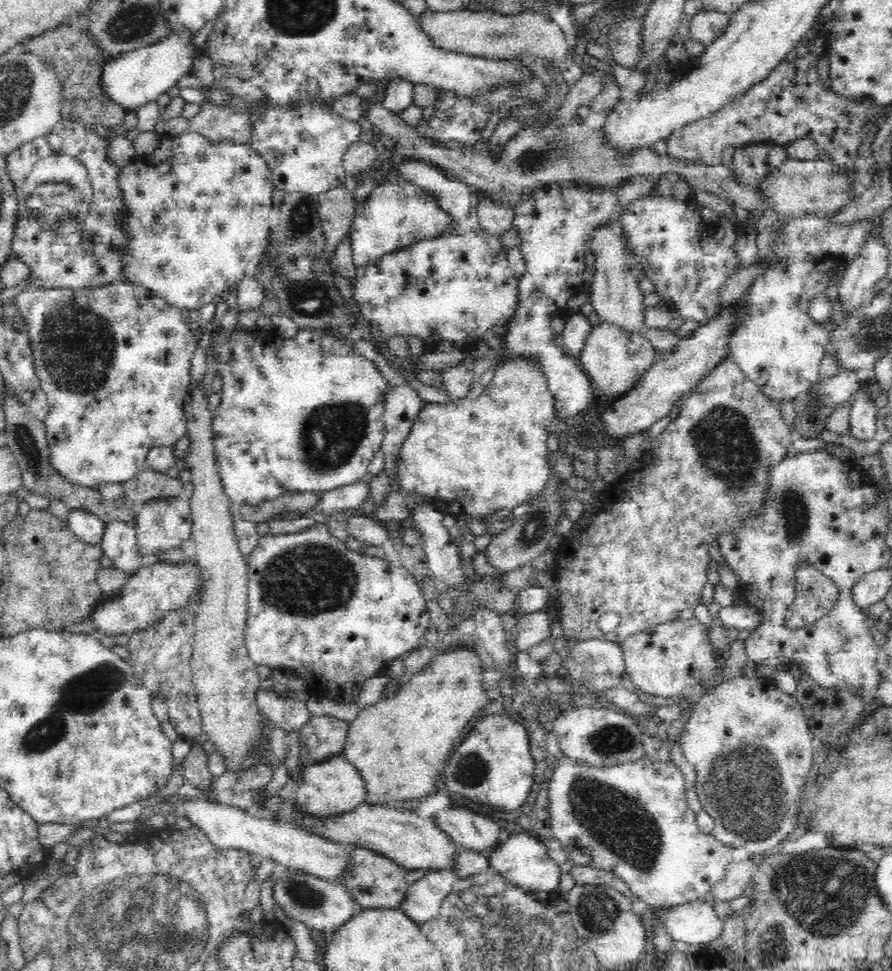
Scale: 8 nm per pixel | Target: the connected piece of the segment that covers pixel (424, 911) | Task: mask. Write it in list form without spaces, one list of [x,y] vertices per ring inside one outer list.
[[[455,870],[428,872],[409,885],[400,909],[419,925],[435,919],[440,914],[442,903],[452,892],[452,887],[458,879],[460,878]]]

